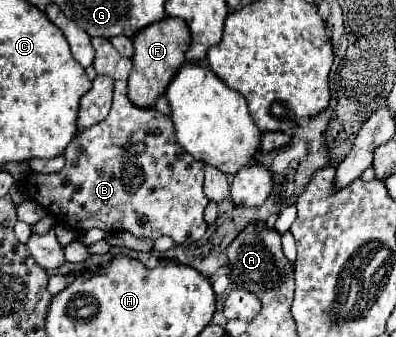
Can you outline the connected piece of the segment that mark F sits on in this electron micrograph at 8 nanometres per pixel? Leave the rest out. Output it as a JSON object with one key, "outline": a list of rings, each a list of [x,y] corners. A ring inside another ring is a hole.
{"outline":[[[167,18],[163,22],[147,26],[141,34],[131,38],[135,44],[133,72],[129,78],[129,100],[139,108],[153,108],[171,82],[171,76],[185,64],[185,52],[191,42],[189,26],[179,18]]]}

